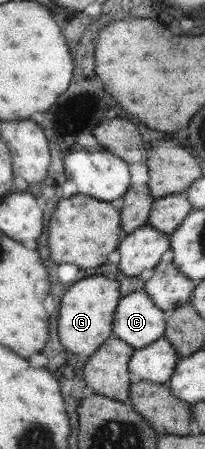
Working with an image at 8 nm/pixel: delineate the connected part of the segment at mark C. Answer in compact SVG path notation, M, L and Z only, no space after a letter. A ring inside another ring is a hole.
M143 291L120 297L112 320L112 336L133 350L163 338L166 312L159 310Z

